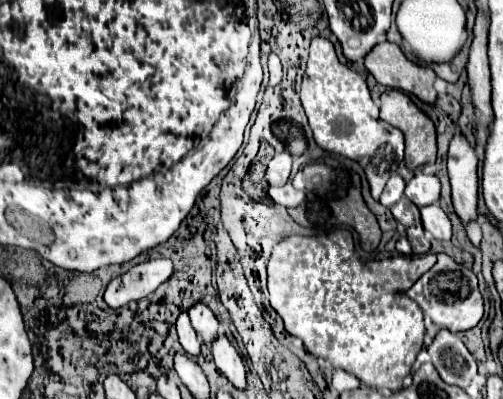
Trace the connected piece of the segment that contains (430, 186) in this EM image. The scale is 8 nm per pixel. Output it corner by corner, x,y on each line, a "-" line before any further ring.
416,174
406,182
408,200
412,200
418,208
438,202
440,196
440,180
434,174

